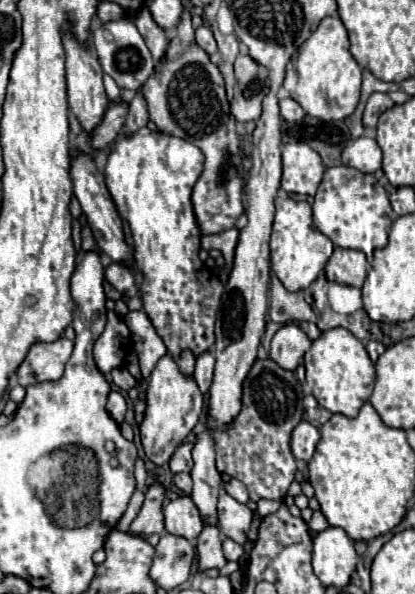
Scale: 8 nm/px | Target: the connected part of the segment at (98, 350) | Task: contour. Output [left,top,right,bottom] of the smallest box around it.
[93,310,131,374]

